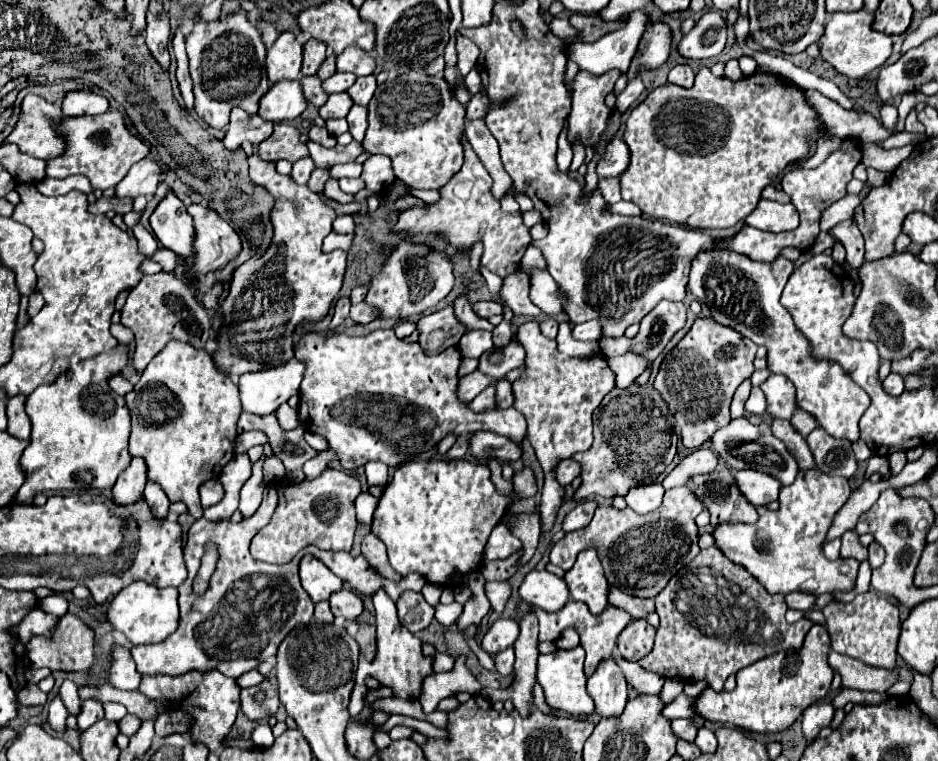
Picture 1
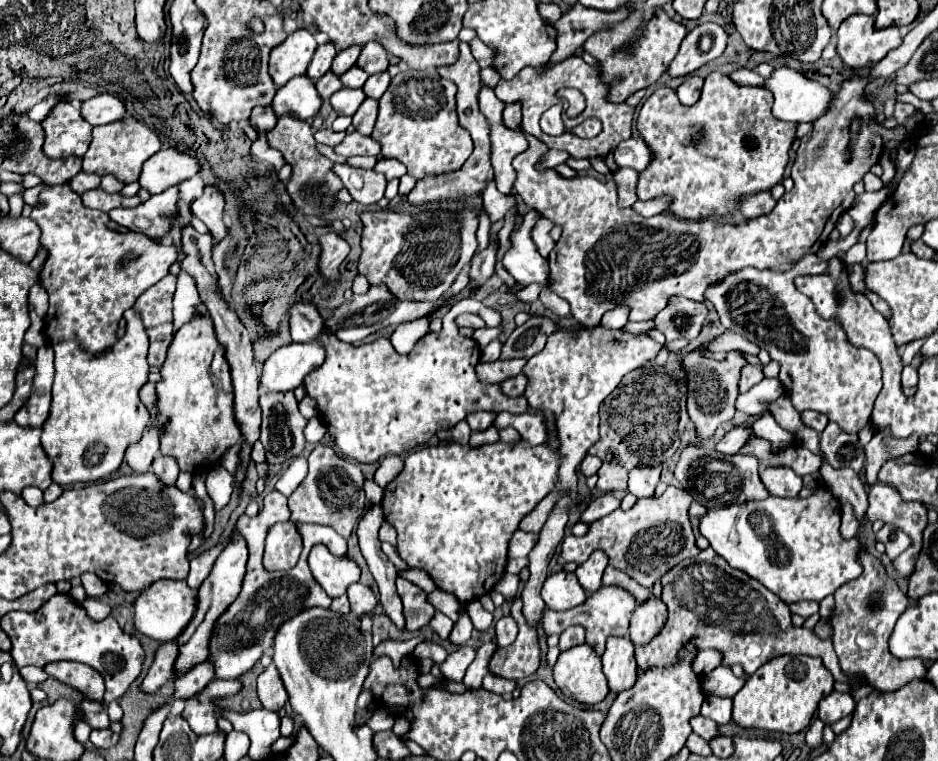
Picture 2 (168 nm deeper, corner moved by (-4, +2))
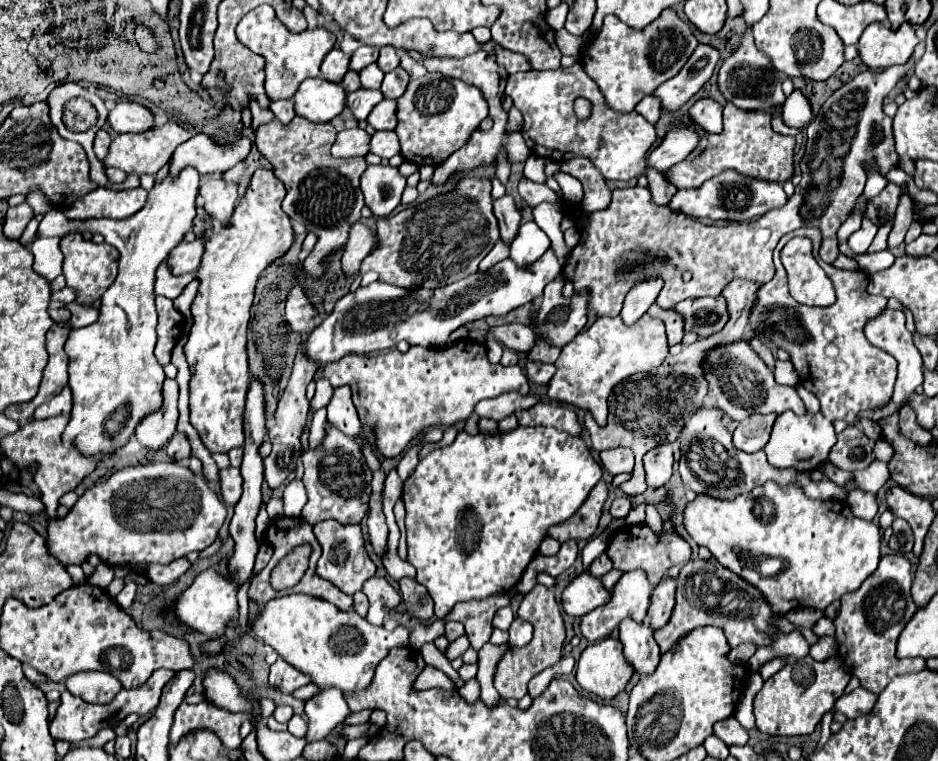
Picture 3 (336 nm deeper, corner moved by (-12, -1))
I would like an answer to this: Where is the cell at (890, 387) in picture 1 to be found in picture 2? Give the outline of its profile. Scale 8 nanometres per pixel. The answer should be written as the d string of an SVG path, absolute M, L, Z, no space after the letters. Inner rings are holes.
M904 366L902 370L902 388L910 388L910 386L916 386L918 382L918 368L916 366Z

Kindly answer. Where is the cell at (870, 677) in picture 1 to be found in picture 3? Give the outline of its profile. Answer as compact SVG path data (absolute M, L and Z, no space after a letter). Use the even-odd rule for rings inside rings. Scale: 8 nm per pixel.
M714 557L708 561L704 559L688 561L682 567L676 583L678 583L678 589L676 589L674 613L662 629L654 631L654 637L662 653L666 653L688 631L702 625L722 627L732 647L738 647L740 643L748 643L748 641L764 647L776 639L778 629L768 623L770 617L776 617L776 615L768 609L768 603L764 601L764 597L760 597L760 591L748 585L744 579L736 577L732 571L724 569Z

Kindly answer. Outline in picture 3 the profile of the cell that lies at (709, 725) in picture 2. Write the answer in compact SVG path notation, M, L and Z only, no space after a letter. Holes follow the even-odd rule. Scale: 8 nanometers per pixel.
M728 717L714 725L714 735L718 735L726 745L746 745L748 731L738 723L736 717Z

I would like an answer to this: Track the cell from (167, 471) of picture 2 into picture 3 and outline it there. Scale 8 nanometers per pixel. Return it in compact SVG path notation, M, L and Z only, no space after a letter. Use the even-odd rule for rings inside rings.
M176 431L176 433L170 437L170 441L168 441L168 445L166 445L166 451L168 451L168 455L170 455L172 459L176 459L178 463L184 465L184 463L188 461L188 457L190 457L190 441L188 441L188 435Z

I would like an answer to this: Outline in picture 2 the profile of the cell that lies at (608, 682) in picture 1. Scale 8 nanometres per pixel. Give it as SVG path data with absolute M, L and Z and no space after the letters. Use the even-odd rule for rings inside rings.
M608 638L606 652L602 656L602 672L608 680L612 694L620 694L636 682L636 662L632 658L634 648L628 638Z

